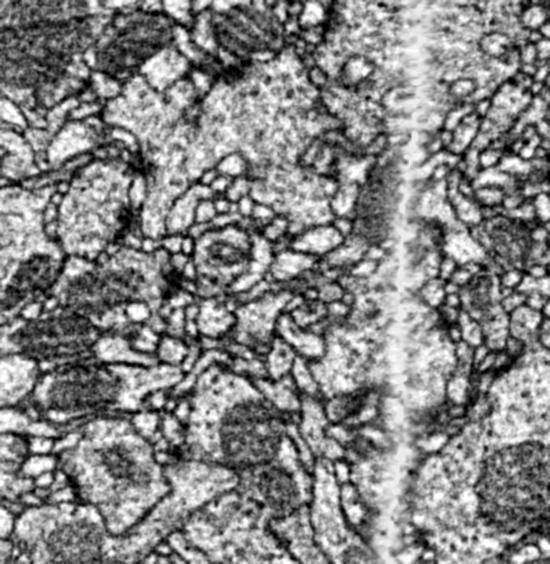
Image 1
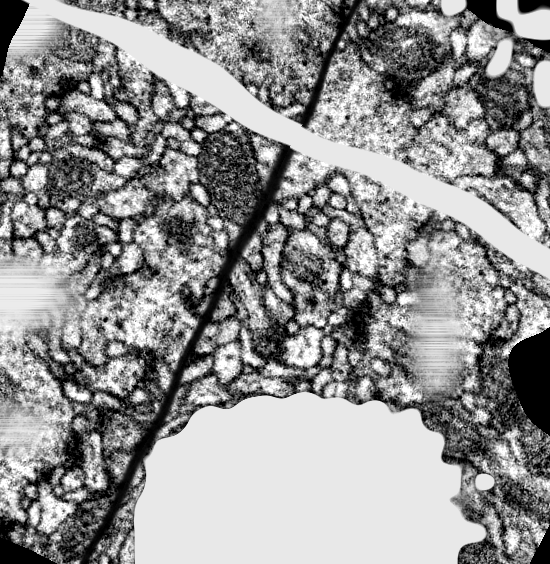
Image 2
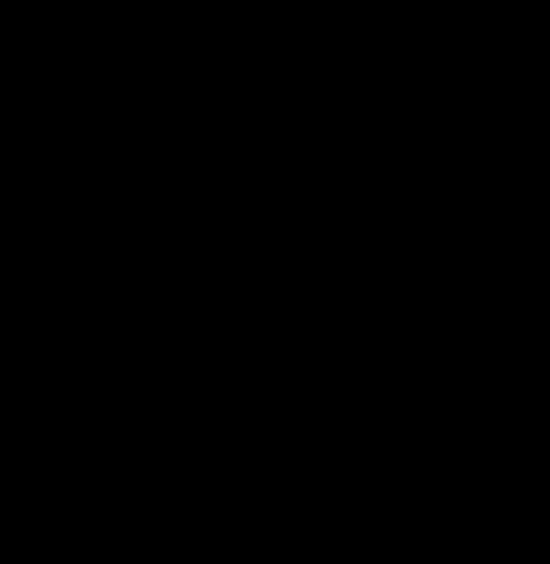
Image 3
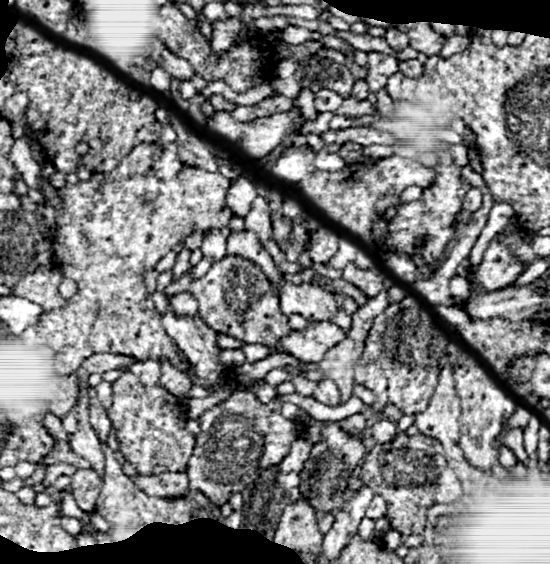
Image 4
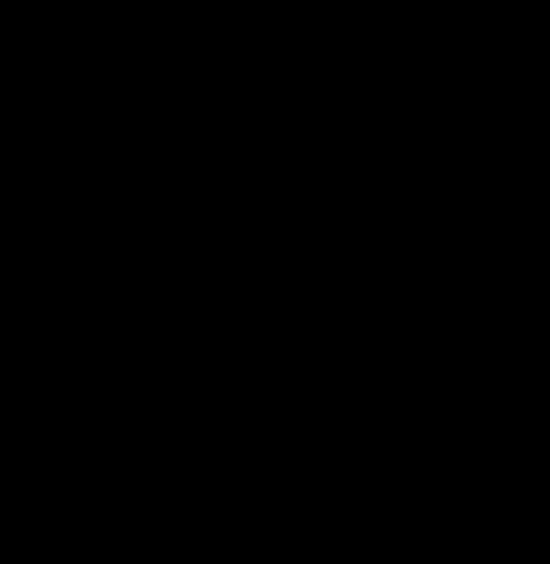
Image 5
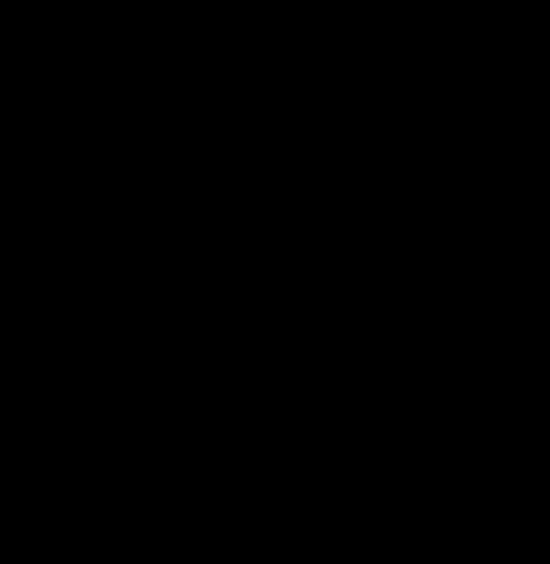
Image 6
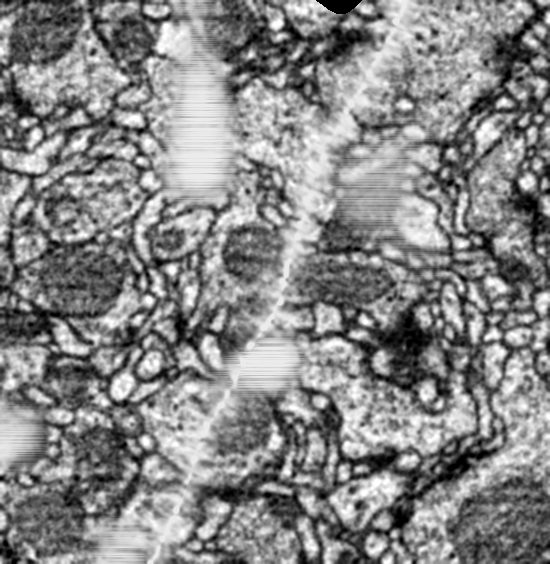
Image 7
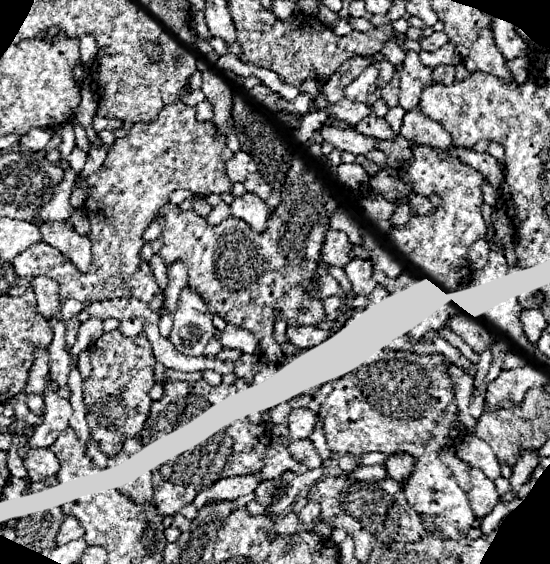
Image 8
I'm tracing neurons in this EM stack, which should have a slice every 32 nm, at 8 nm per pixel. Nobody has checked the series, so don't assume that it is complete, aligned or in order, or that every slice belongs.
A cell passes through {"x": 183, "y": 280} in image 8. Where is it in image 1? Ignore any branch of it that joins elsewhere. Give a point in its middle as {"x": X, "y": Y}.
{"x": 206, "y": 212}

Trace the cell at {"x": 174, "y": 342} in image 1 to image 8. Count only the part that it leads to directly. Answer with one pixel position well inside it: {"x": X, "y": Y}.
{"x": 302, "y": 420}

